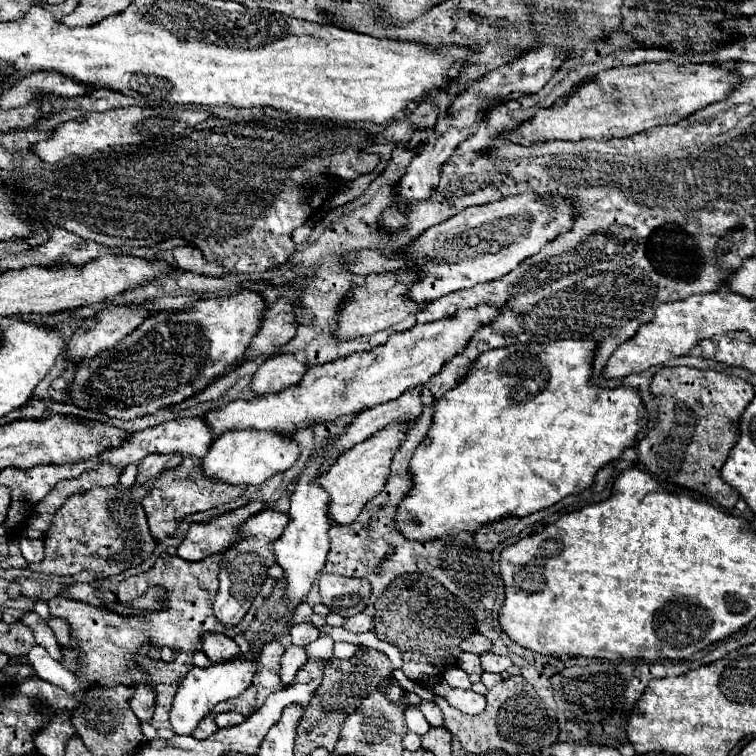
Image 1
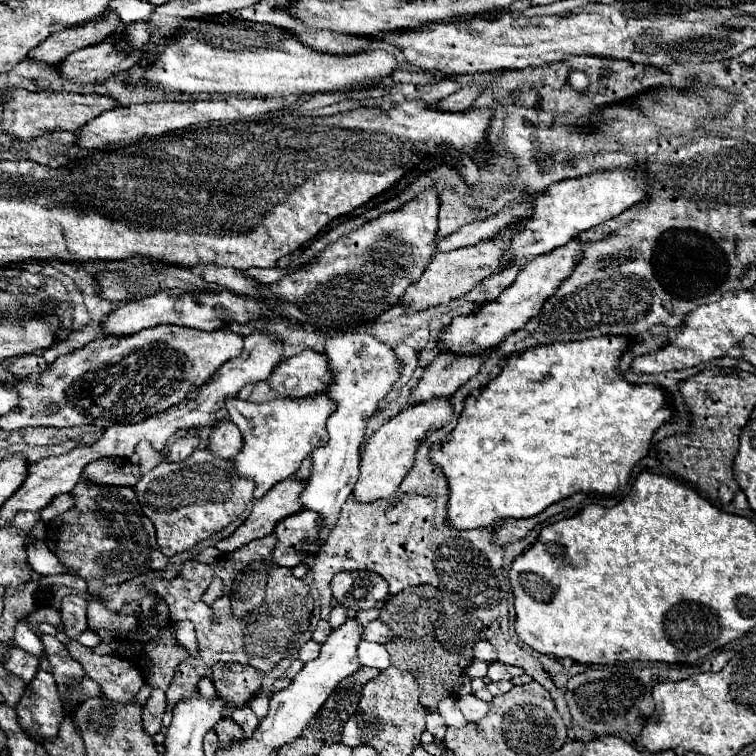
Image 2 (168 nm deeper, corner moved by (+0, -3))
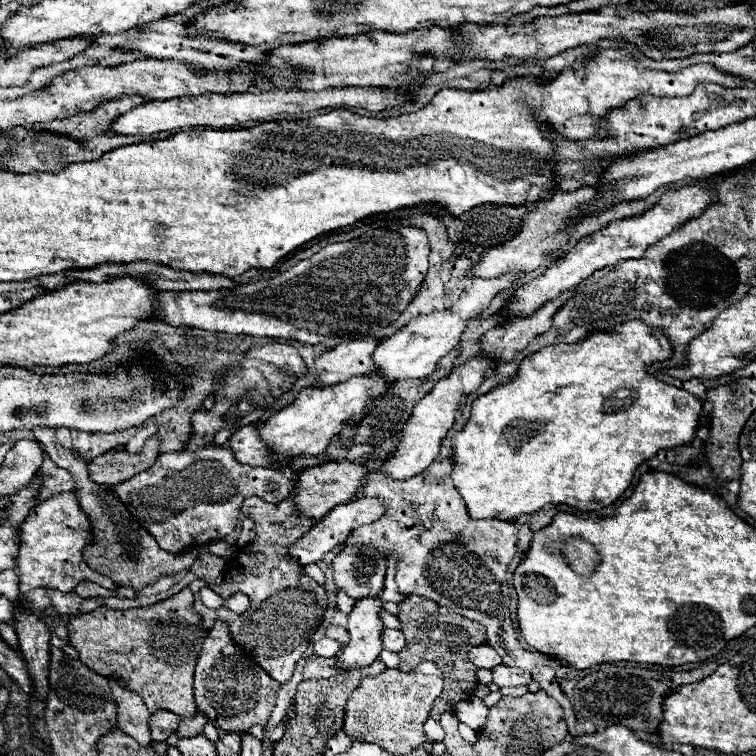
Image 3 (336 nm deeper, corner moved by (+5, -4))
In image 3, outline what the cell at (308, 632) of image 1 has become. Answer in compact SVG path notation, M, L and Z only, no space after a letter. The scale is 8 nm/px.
M329 626L329 628L325 630L325 636L335 638L335 640L339 640L341 644L347 644L347 642L349 642L349 632L347 632L345 628L341 628L341 626Z

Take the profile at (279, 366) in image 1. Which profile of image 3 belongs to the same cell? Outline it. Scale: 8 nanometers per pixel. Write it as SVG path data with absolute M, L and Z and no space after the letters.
M373 336L337 344L333 350L323 352L315 362L321 370L321 384L331 386L345 382L353 376L371 374L375 370L373 352L387 336Z

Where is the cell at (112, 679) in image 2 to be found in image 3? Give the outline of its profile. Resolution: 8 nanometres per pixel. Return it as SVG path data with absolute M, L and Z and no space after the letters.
M109 680L113 688L113 696L119 704L119 728L137 740L141 746L149 746L153 742L149 732L149 710L145 704L141 704L141 698L135 692L129 692L129 688L123 688L119 680Z

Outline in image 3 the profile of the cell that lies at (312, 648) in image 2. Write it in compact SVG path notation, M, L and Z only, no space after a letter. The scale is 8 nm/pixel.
M321 638L313 646L313 654L317 654L317 656L335 656L339 650L341 650L341 644L333 638Z

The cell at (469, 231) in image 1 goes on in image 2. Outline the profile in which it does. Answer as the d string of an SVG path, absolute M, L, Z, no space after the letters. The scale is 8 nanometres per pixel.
M632 169L596 171L586 177L568 179L550 185L546 191L536 195L532 203L532 213L514 221L516 225L522 223L524 229L518 231L508 245L508 251L514 259L512 263L516 263L516 259L534 259L538 255L550 253L554 251L554 247L562 247L564 243L578 237L582 231L592 229L612 217L618 217L622 211L642 201L646 191L648 185L644 183L642 175Z

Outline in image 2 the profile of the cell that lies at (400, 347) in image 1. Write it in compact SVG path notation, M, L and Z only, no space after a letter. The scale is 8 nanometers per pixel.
M570 241L546 255L540 255L532 263L528 263L526 269L516 277L516 281L508 289L502 291L498 301L484 303L480 311L454 317L448 327L442 327L436 347L442 353L452 353L456 357L478 355L486 351L488 347L498 345L506 335L510 335L510 331L522 329L530 317L538 315L544 299L548 299L558 289L558 283L562 283L562 279L574 269L574 263L580 259L580 253L582 253L580 249L582 249L580 243Z

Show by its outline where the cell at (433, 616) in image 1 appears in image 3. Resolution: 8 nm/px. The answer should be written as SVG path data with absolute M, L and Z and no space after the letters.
M407 596L401 602L399 620L403 624L401 630L403 630L405 640L407 640L405 650L399 652L399 656L401 656L399 670L413 670L413 664L419 664L425 660L435 662L443 670L445 688L443 688L441 696L435 700L433 710L431 710L431 718L439 720L441 714L453 712L457 702L469 698L475 692L475 688L479 684L477 676L475 676L477 668L469 662L467 654L471 648L485 642L485 628L475 620L469 620L469 618L465 618L465 616L445 608L445 606L433 604L431 600L425 600L419 596Z

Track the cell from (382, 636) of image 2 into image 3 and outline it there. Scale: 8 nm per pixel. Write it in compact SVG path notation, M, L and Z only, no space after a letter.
M385 630L383 632L383 646L391 652L401 652L405 648L405 636L401 630Z

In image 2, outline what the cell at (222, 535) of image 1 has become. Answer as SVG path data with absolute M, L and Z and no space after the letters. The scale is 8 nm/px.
M294 477L274 485L264 497L254 501L250 517L232 535L218 541L216 549L220 553L230 553L254 539L262 539L270 535L278 519L284 519L286 515L298 513L302 509L298 507L298 495L302 493L304 485L306 485L304 481L298 481Z

